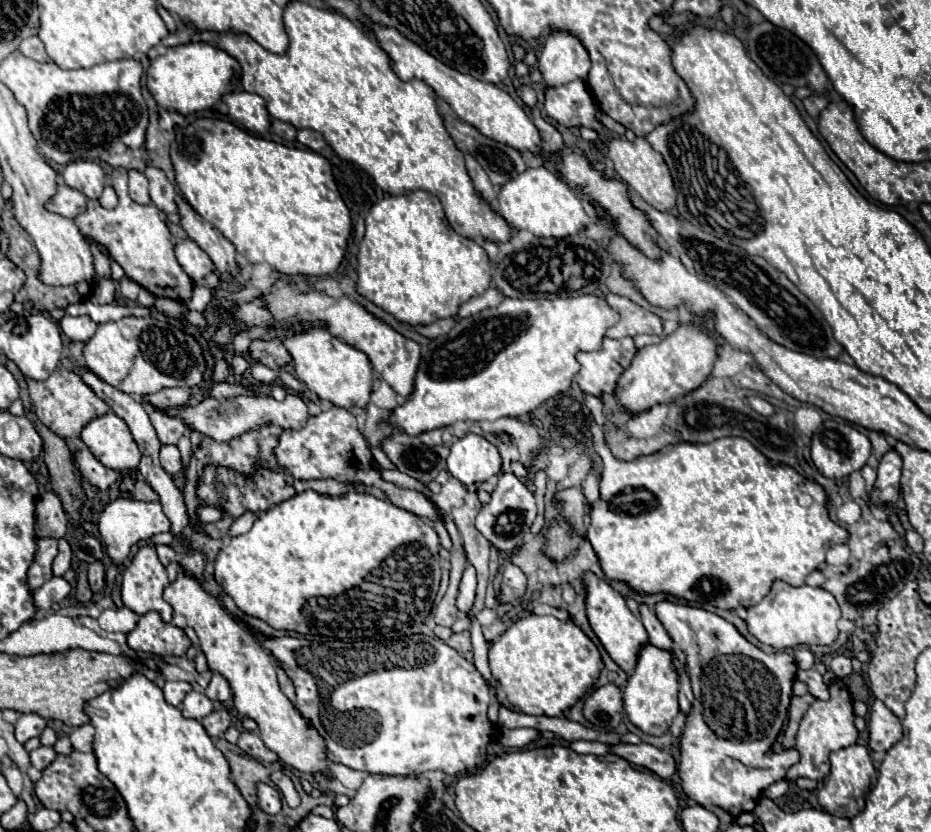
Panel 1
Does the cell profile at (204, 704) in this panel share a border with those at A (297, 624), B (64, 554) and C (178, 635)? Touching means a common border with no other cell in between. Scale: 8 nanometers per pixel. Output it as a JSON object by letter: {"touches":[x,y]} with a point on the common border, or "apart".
{"A":"apart","B":"apart","C":"apart"}

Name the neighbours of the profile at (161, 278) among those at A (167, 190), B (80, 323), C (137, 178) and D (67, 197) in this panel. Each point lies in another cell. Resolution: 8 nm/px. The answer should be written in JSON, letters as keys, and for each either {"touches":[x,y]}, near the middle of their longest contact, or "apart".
{"A":{"touches":[158,209]},"B":"apart","C":{"touches":[129,193]},"D":{"touches":[83,211]}}

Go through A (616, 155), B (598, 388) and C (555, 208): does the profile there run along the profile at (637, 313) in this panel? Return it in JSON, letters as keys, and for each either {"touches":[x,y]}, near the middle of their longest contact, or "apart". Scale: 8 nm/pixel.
{"A":"apart","B":{"touches":[620,338]},"C":"apart"}

